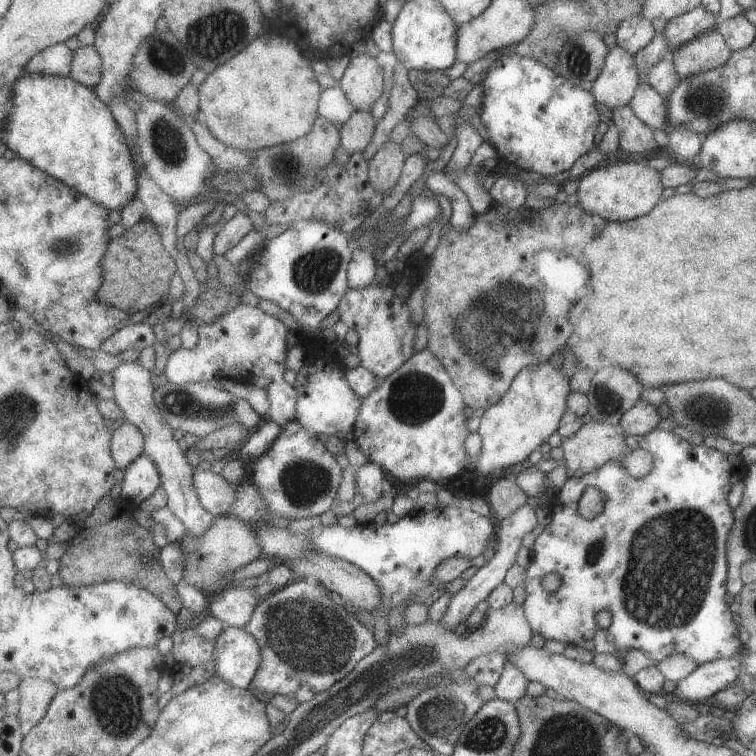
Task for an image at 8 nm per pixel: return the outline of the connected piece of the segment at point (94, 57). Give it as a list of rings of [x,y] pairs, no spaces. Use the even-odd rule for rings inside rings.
[[[97,45],[84,46],[75,50],[74,68],[72,77],[74,80],[86,84],[88,88],[97,89],[104,80],[105,62]]]

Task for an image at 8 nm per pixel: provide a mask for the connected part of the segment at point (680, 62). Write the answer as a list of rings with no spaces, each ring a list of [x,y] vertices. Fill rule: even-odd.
[[[715,29],[706,31],[689,43],[672,50],[672,61],[683,79],[724,66],[731,51],[722,34]]]

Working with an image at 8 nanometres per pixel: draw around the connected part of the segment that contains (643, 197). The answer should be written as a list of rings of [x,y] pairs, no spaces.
[[[631,158],[583,174],[577,190],[577,204],[590,216],[598,214],[605,222],[624,222],[648,214],[663,198],[664,189],[657,170],[650,168],[643,158]]]

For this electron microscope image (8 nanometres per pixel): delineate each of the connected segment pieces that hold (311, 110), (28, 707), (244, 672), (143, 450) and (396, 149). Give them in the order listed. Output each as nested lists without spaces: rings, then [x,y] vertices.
[[[284,34],[260,35],[252,48],[246,48],[242,54],[238,54],[238,58],[208,74],[200,85],[200,110],[205,113],[207,125],[222,142],[244,151],[260,150],[292,142],[314,132],[321,117],[320,103],[326,88],[322,86],[318,72],[304,56],[302,48],[294,38],[286,37]]]
[[[29,677],[23,679],[19,690],[22,695],[18,706],[19,715],[22,719],[22,730],[28,736],[46,718],[50,705],[61,688],[52,680]]]
[[[228,626],[218,640],[218,674],[234,686],[250,689],[264,662],[262,644],[247,627]]]
[[[130,420],[114,431],[113,453],[120,469],[127,469],[147,454],[147,438],[142,429]]]
[[[388,139],[369,160],[369,183],[372,188],[387,197],[400,180],[405,160],[402,144]]]

